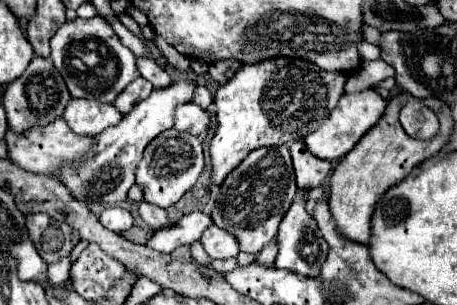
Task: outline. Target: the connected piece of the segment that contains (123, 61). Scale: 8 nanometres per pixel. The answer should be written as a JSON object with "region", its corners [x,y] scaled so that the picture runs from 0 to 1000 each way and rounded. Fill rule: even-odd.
{"region":[[[225,56],[177,62],[138,75],[112,128],[112,193],[147,272],[155,318],[186,318],[225,338],[247,338],[252,318],[304,252],[295,220],[295,180],[247,108],[243,82]]]}

